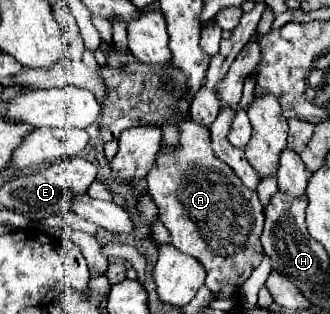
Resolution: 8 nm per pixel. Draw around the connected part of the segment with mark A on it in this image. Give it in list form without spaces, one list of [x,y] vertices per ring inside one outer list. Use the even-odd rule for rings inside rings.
[[[194,120],[182,124],[180,148],[174,154],[158,154],[156,164],[150,168],[148,176],[148,192],[152,194],[156,206],[160,208],[160,220],[172,234],[172,244],[184,254],[194,256],[206,268],[206,286],[210,292],[218,294],[226,284],[242,286],[244,280],[254,272],[254,268],[262,262],[262,246],[260,234],[264,226],[262,204],[256,192],[244,188],[242,180],[212,152],[210,130]]]

